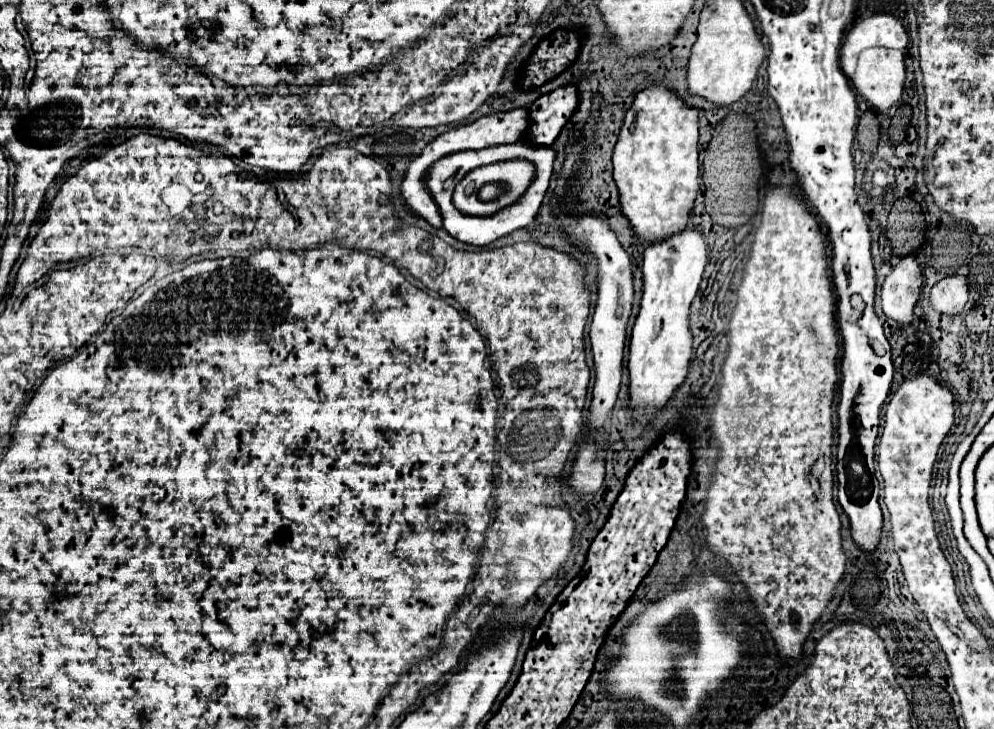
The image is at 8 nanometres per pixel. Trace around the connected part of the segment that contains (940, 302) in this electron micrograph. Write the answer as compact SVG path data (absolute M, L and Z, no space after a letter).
M945 277L931 287L929 301L941 315L959 315L967 303L965 283L957 283L957 277Z

